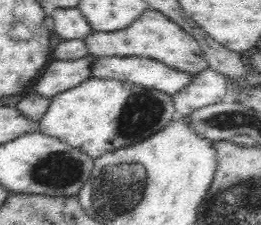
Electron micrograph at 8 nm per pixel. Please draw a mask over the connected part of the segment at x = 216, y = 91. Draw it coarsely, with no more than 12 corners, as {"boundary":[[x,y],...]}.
{"boundary":[[210,67],[171,96],[176,117],[229,97],[227,78]]}

